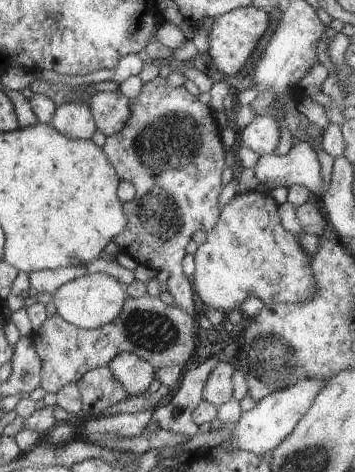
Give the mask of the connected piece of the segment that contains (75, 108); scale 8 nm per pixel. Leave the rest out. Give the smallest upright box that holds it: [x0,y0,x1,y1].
[50,100,97,140]

